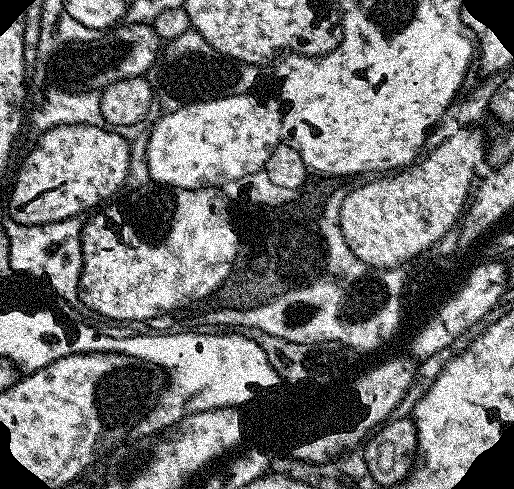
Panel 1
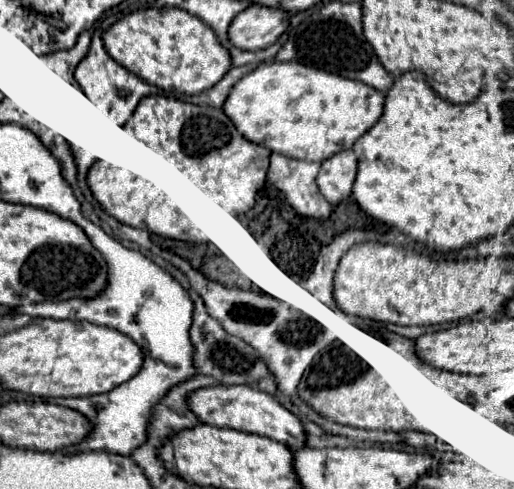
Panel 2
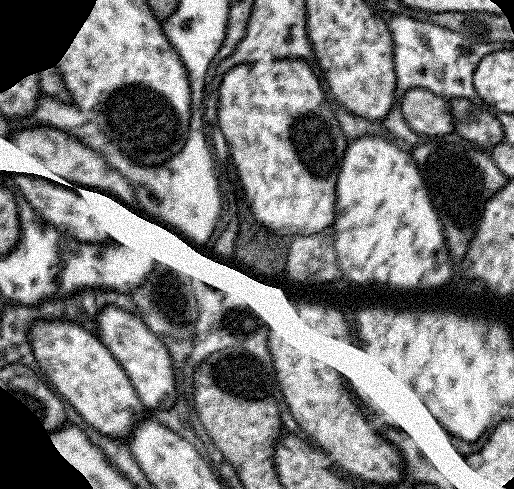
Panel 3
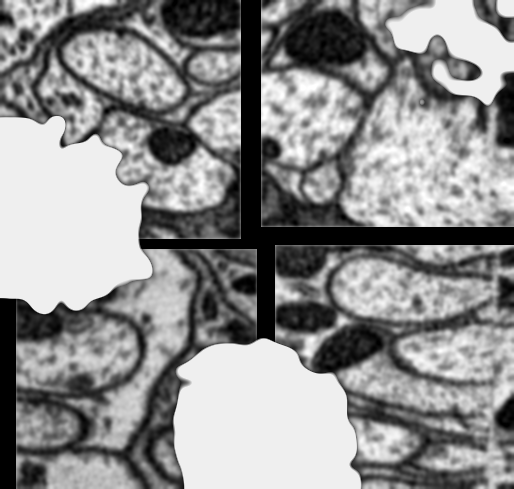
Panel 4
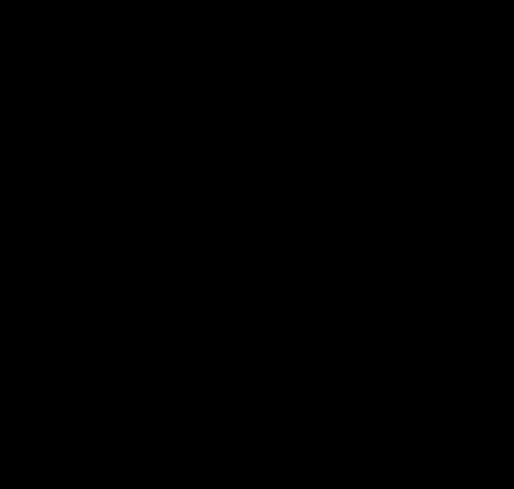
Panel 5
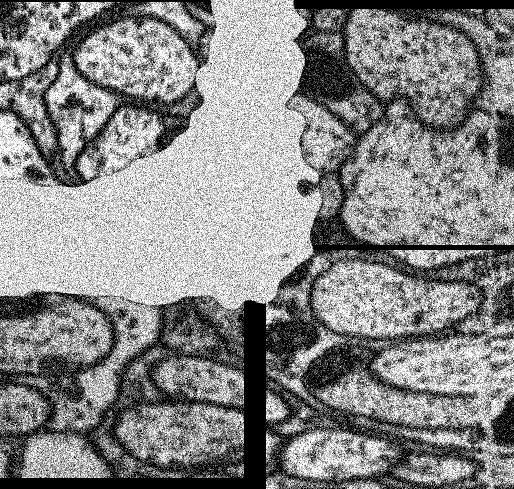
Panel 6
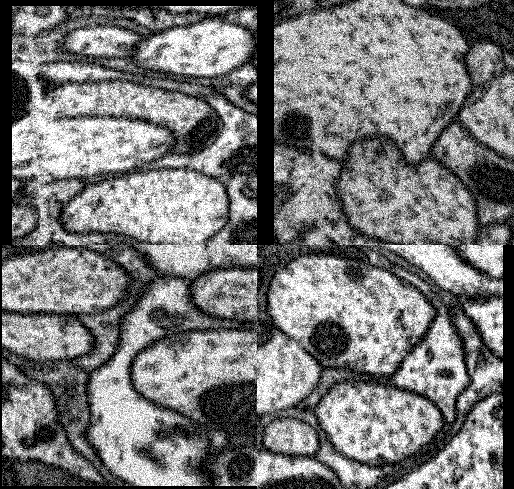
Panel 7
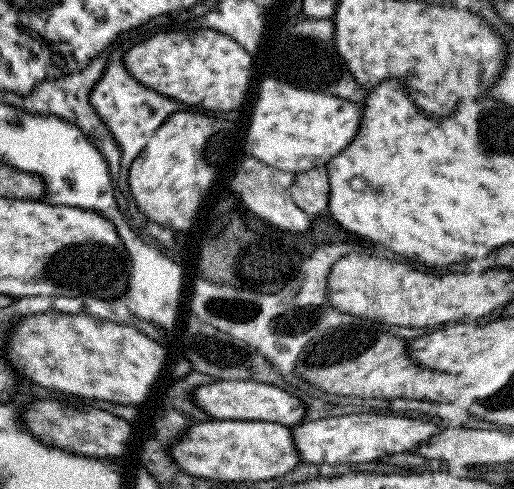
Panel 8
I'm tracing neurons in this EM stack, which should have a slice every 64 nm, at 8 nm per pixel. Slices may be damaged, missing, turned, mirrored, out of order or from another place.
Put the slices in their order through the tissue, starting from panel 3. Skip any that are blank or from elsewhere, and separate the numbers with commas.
3, 8, 2, 1, 4, 6, 7

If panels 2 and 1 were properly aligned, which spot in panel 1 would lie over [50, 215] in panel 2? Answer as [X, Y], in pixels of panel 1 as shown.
[83, 351]

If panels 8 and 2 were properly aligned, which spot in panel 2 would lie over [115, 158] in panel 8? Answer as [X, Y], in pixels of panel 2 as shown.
[77, 162]

